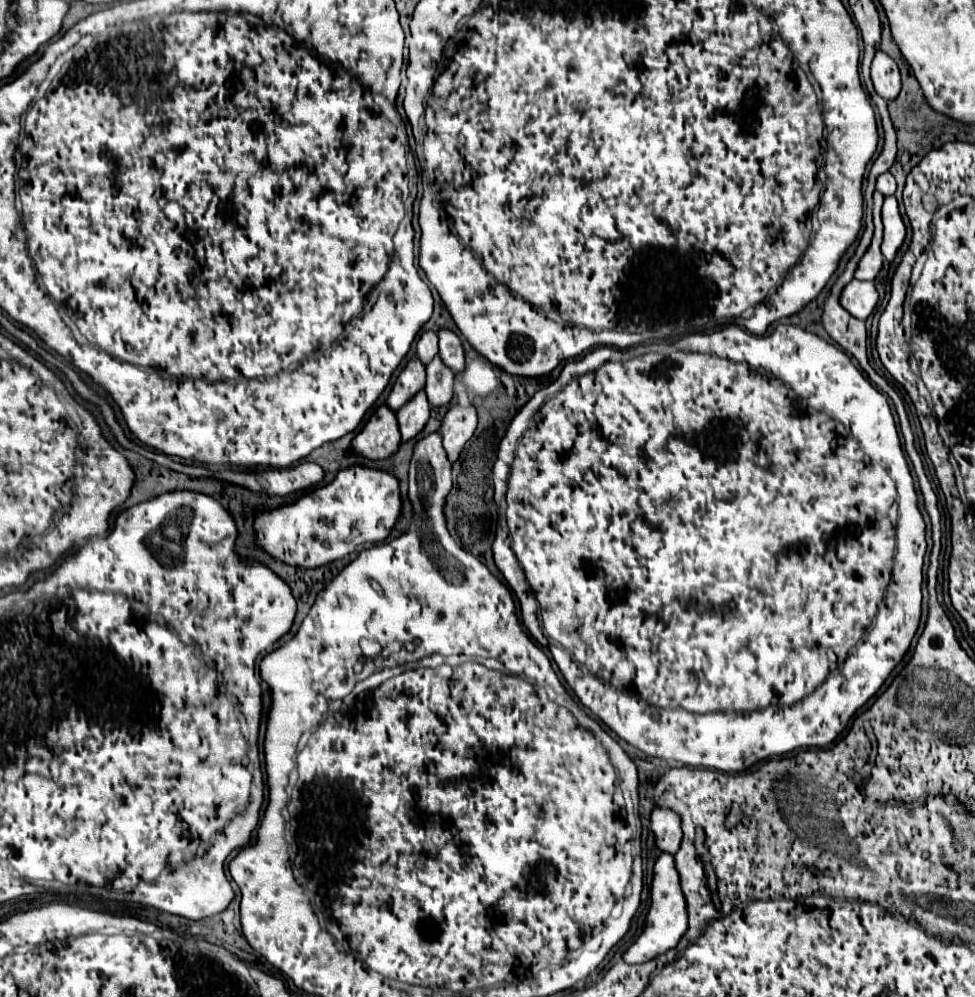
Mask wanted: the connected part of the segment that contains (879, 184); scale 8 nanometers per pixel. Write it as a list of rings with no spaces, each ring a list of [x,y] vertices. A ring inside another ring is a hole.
[[[888,171],[888,173],[882,173],[880,177],[878,177],[878,181],[876,181],[876,191],[880,191],[884,197],[888,197],[888,195],[894,195],[894,191],[896,191],[896,179],[894,179],[894,175]]]

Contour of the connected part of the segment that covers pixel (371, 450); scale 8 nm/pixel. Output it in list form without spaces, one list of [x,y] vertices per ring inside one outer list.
[[[380,405],[362,431],[354,437],[354,449],[366,459],[386,459],[400,445],[400,429],[396,413],[388,405]]]

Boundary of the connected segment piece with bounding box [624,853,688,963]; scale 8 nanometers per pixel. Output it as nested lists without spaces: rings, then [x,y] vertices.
[[[662,853],[654,865],[654,879],[652,879],[652,893],[650,893],[650,911],[646,915],[644,931],[636,939],[634,945],[628,947],[624,953],[626,963],[646,963],[650,959],[656,959],[658,955],[674,949],[682,935],[688,929],[688,911],[686,911],[686,899],[680,887],[680,877],[674,867],[674,857],[668,853]]]

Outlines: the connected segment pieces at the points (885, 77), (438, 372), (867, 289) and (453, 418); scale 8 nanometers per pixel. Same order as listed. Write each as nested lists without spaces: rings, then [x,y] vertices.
[[[876,51],[870,67],[872,83],[878,95],[884,99],[896,99],[900,93],[900,73],[898,65],[892,57],[888,57],[884,51]]]
[[[436,355],[426,365],[426,395],[432,405],[448,405],[452,399],[452,385],[454,385],[454,373],[450,367],[444,367],[444,361],[440,355]]]
[[[854,279],[852,283],[844,287],[840,303],[850,311],[850,315],[866,321],[870,313],[874,311],[874,307],[878,305],[878,291],[876,291],[874,281]]]
[[[450,405],[446,411],[446,417],[442,421],[440,433],[444,449],[448,451],[450,461],[456,461],[464,443],[472,437],[478,423],[476,407],[474,405]]]

